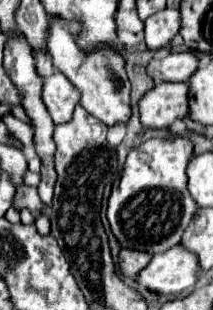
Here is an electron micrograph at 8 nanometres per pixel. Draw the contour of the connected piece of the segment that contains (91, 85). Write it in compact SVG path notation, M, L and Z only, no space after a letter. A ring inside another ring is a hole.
M52 19L48 37L48 53L52 57L52 65L78 87L78 91L82 93L80 105L90 115L94 115L108 127L116 123L128 123L132 109L130 109L130 81L124 69L124 59L110 47L100 47L92 55L84 55L74 41L74 35L78 31L80 31L78 23Z

